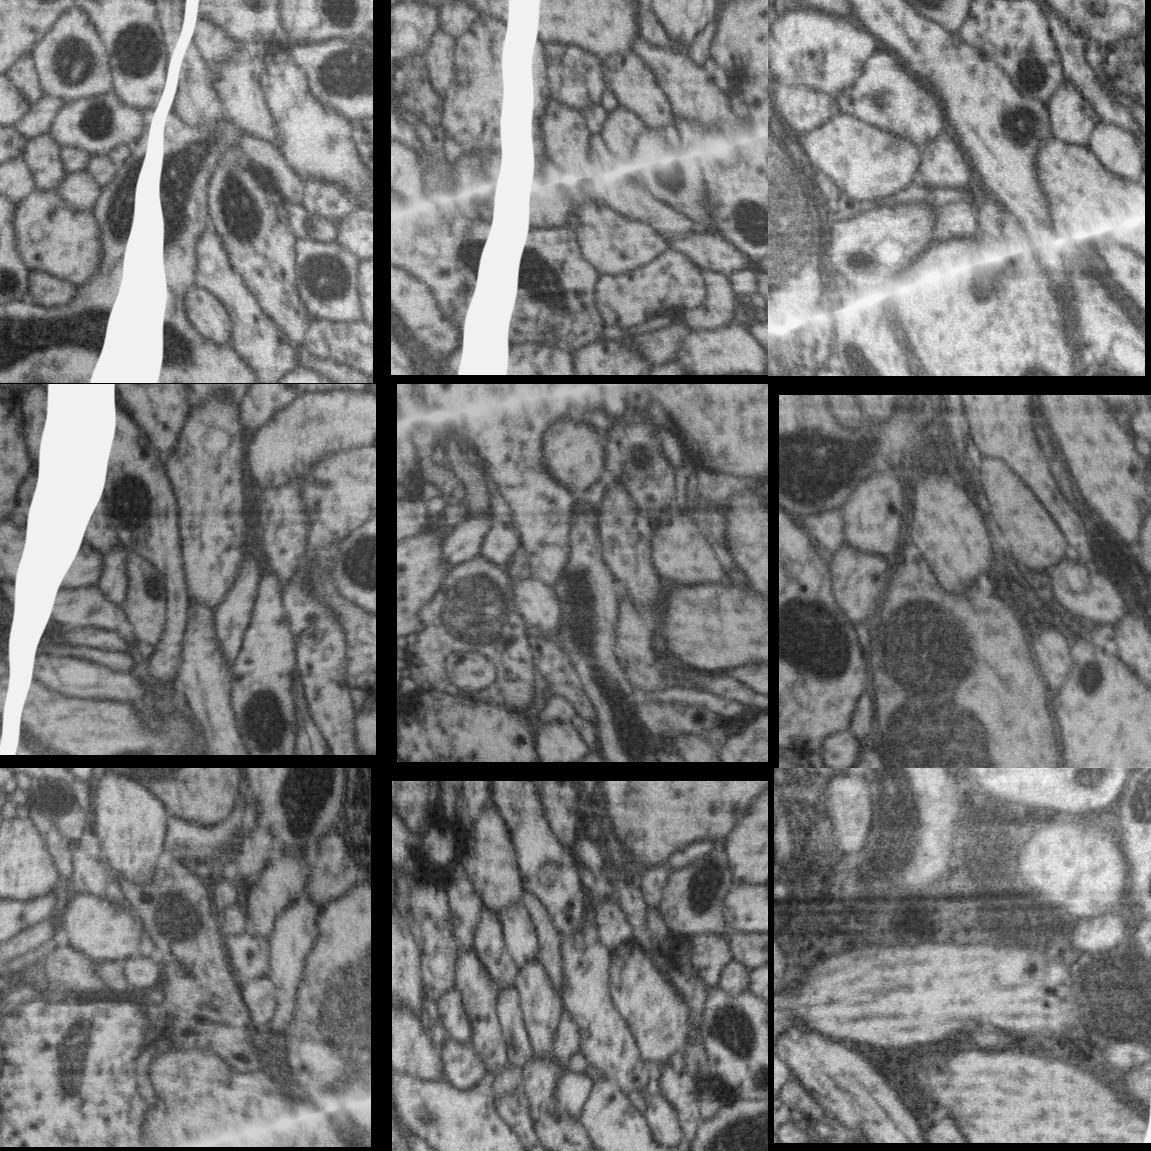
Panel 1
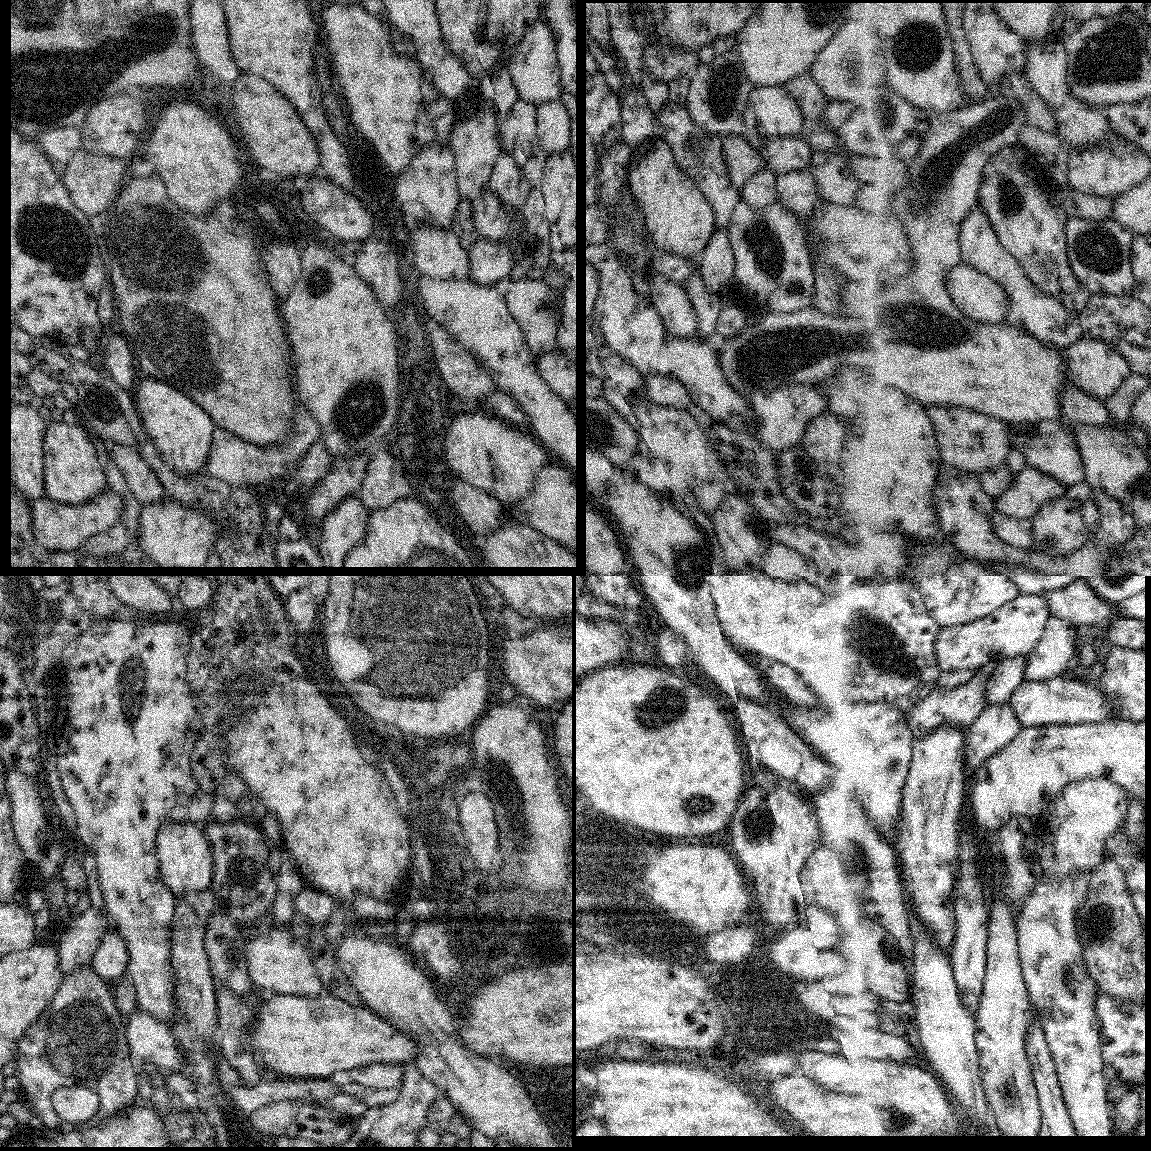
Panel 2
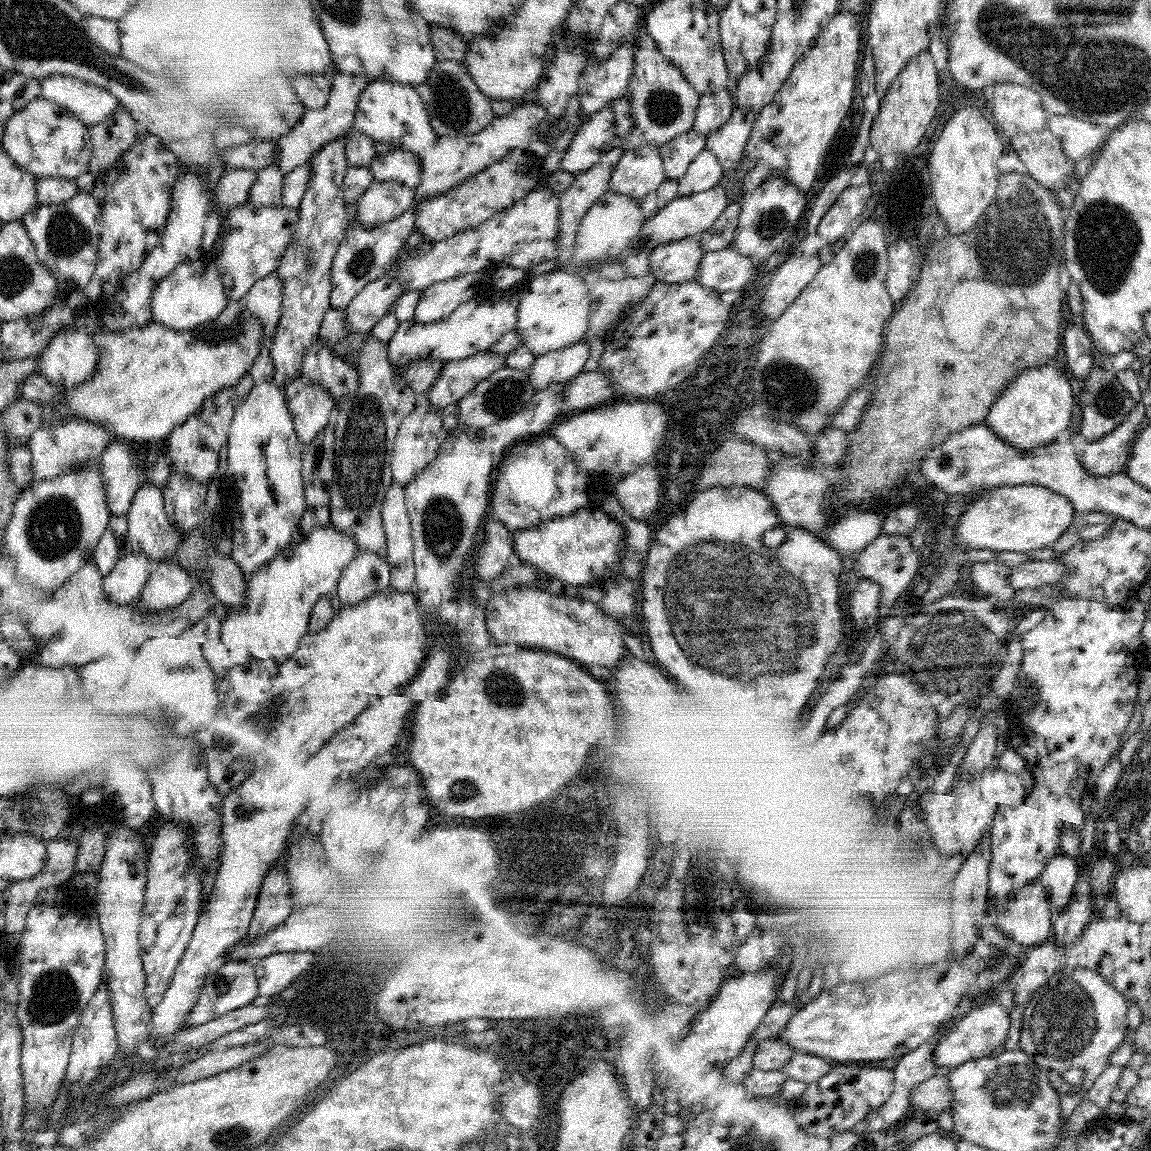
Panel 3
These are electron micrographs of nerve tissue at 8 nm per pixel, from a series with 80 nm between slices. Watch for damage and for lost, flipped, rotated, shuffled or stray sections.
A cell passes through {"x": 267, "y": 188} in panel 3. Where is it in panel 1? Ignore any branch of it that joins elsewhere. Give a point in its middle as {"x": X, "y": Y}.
{"x": 80, "y": 191}

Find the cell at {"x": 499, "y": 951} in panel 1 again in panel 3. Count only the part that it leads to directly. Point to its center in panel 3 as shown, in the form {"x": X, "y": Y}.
{"x": 679, "y": 152}

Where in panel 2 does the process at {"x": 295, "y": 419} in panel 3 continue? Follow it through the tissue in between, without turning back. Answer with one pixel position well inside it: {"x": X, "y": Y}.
{"x": 822, "y": 443}

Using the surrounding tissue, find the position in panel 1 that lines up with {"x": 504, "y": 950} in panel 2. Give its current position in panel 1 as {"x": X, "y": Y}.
{"x": 868, "y": 924}

